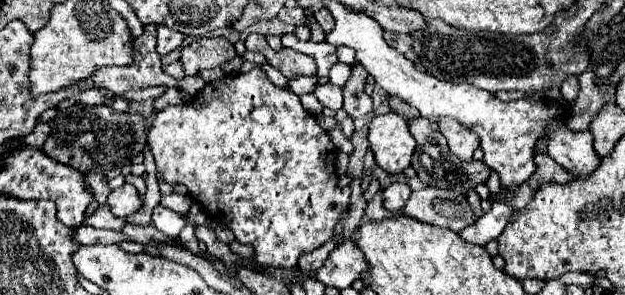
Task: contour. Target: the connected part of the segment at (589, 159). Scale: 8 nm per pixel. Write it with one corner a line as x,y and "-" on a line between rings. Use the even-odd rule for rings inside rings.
551,122
545,130
547,154
573,176
587,176
599,164
589,132
573,132
565,122

